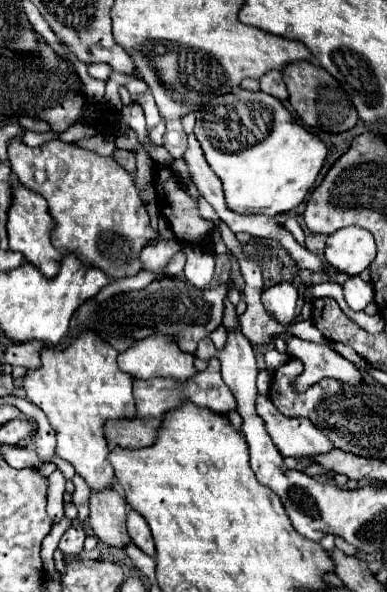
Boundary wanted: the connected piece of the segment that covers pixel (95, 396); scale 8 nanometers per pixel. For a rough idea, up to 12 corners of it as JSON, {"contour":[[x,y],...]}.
{"contour":[[94,333],[22,379],[92,491],[114,487],[104,423],[136,417],[134,377]]}

